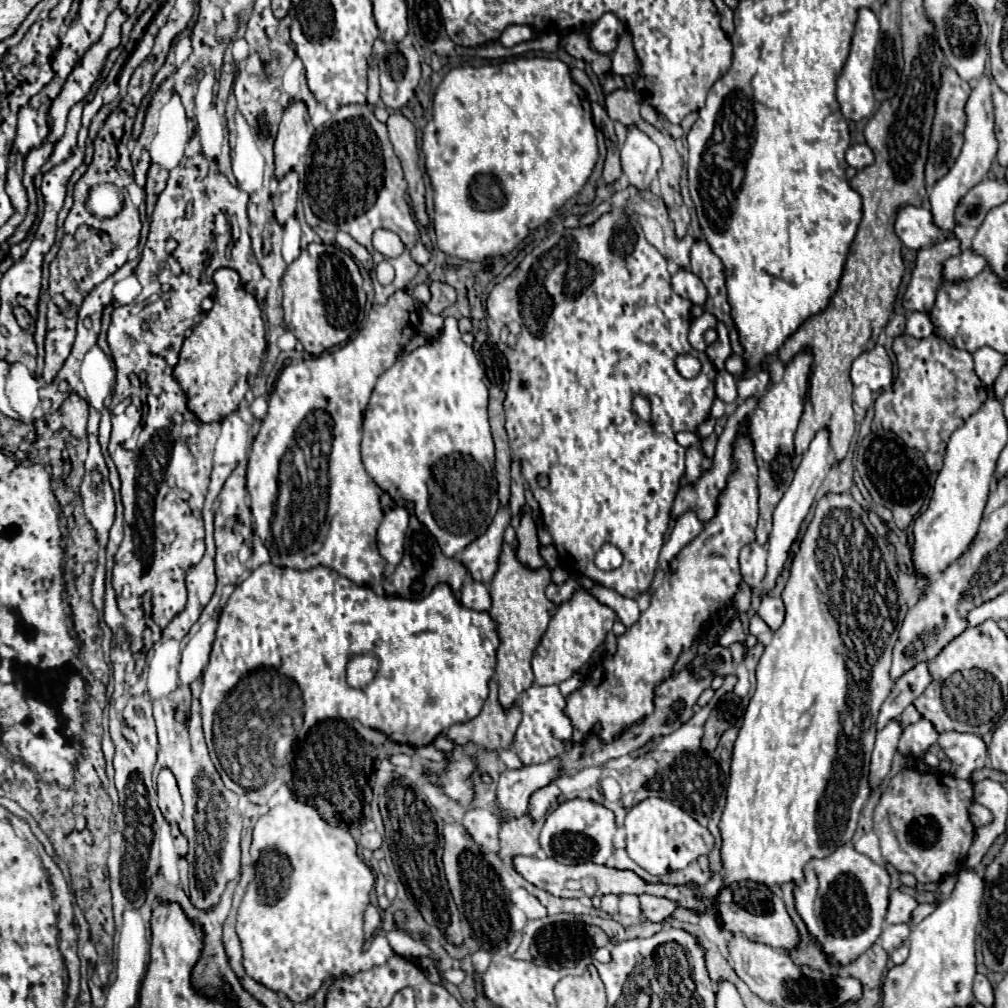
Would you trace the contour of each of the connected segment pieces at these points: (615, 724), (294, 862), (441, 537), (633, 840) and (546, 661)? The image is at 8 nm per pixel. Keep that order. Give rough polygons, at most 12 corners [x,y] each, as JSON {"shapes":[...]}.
{"shapes":[[[745,433],[705,533],[673,561],[617,653],[567,697],[583,741],[653,711],[653,687],[723,611],[755,541]],[[305,803],[253,829],[237,911],[247,975],[291,1001],[383,965],[375,885]],[[455,317],[379,377],[361,455],[447,557],[499,509]],[[649,797],[625,817],[627,853],[651,875],[713,847],[709,829]],[[585,589],[535,649],[537,685],[559,685],[603,645],[617,613]]]}

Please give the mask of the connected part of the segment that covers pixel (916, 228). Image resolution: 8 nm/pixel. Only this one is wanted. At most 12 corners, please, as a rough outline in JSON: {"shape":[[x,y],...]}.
{"shape":[[905,207],[895,233],[909,249],[941,239],[931,211]]}

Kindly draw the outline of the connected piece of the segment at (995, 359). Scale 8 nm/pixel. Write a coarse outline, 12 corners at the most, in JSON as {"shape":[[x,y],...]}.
{"shape":[[991,347],[973,353],[977,377],[991,387],[1005,357]]}

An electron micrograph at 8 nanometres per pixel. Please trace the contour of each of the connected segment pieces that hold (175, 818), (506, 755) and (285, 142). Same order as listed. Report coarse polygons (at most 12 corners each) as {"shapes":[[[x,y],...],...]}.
{"shapes":[[[171,769],[157,775],[165,819],[179,823],[183,801]],[[513,749],[501,751],[499,757],[509,769],[525,767]],[[303,101],[289,103],[275,139],[275,177],[307,151],[315,127]]]}

